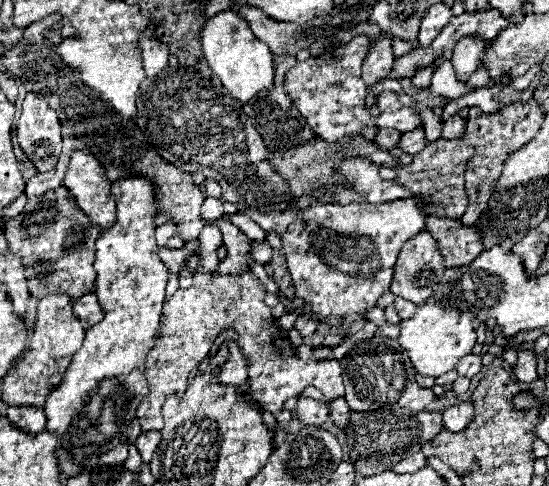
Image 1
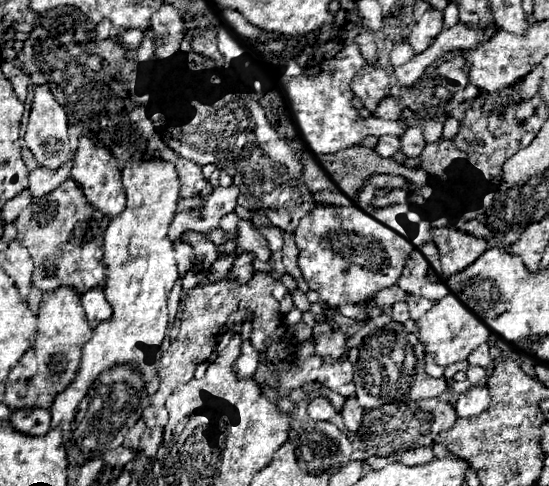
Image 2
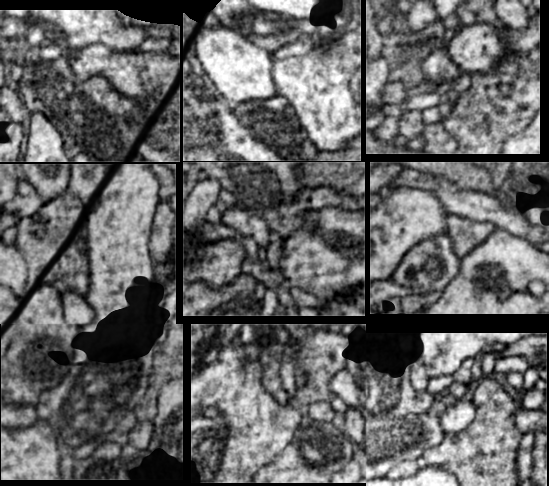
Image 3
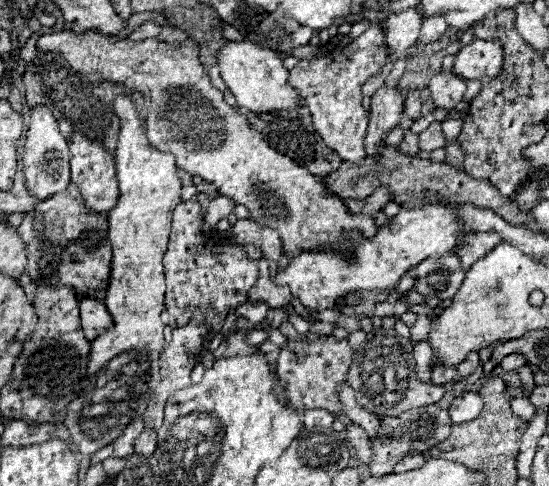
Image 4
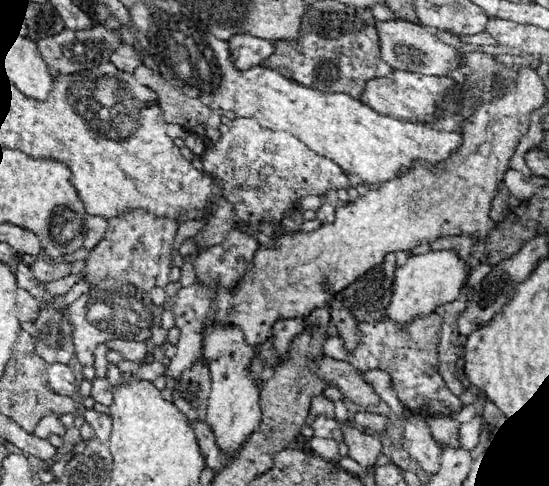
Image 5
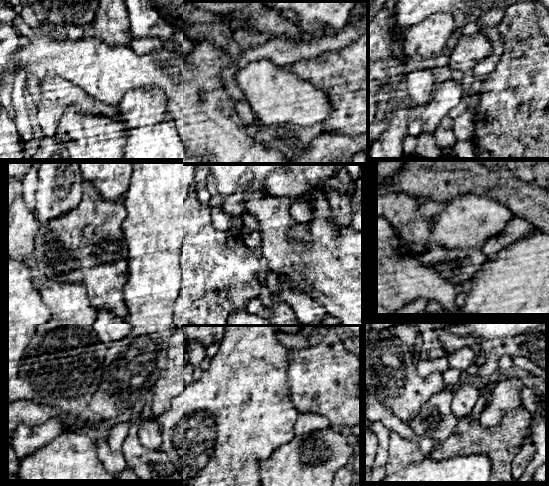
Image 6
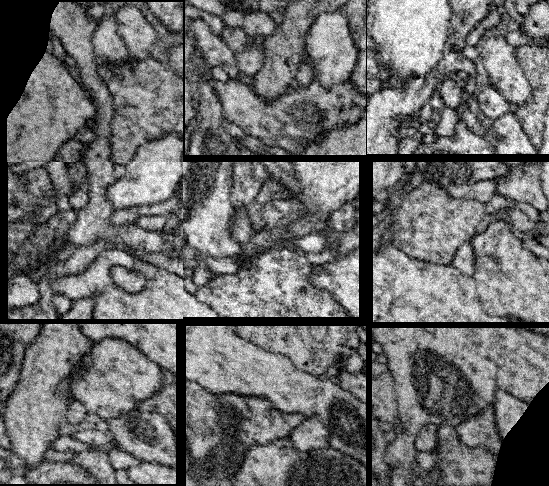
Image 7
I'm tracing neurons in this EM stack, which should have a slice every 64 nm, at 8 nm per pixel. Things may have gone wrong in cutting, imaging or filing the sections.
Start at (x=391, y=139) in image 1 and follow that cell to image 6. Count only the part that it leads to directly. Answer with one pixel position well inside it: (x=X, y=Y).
(x=428, y=149)

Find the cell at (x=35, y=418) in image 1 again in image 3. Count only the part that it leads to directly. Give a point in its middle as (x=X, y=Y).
(x=6, y=416)

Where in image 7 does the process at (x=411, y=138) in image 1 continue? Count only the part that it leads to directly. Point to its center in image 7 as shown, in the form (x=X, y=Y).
(x=238, y=40)

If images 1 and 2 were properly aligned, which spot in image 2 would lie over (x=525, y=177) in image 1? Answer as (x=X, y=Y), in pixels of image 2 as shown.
(x=522, y=180)

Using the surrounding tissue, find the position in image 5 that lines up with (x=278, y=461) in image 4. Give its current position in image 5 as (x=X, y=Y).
(x=65, y=181)

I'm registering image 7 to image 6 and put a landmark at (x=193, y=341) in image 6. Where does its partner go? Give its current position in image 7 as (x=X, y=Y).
(x=343, y=345)

